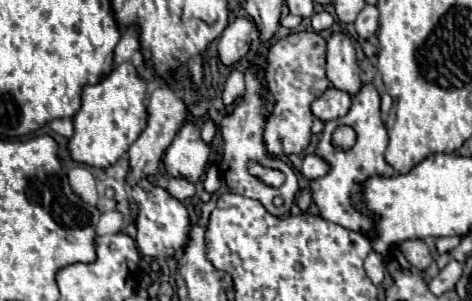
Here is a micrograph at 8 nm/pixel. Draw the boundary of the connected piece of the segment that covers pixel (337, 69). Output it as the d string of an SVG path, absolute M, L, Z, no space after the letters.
M333 32L327 40L327 78L335 88L343 88L349 94L357 94L361 88L359 66L355 58L353 42L347 34Z

